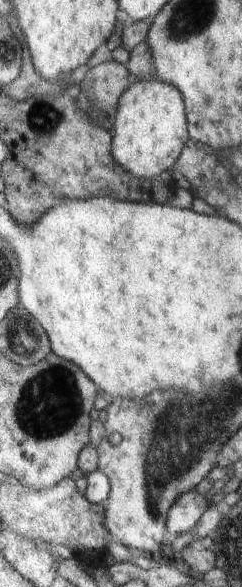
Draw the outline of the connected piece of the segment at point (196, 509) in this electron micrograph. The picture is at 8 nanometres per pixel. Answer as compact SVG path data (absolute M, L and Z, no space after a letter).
M196 490L180 495L168 515L168 530L171 536L192 532L208 506L209 502Z

